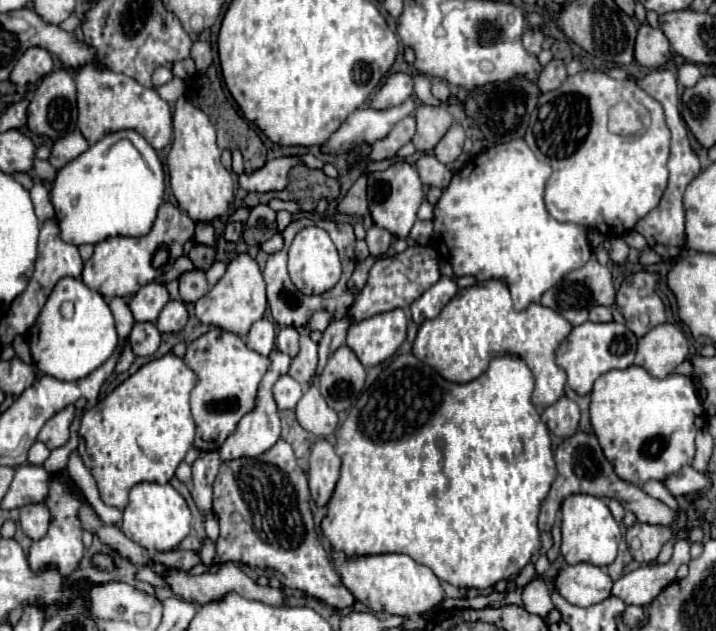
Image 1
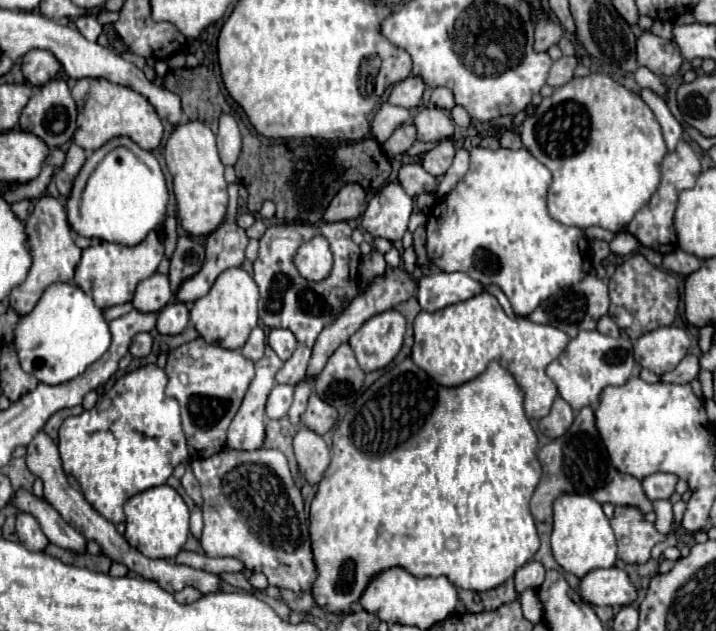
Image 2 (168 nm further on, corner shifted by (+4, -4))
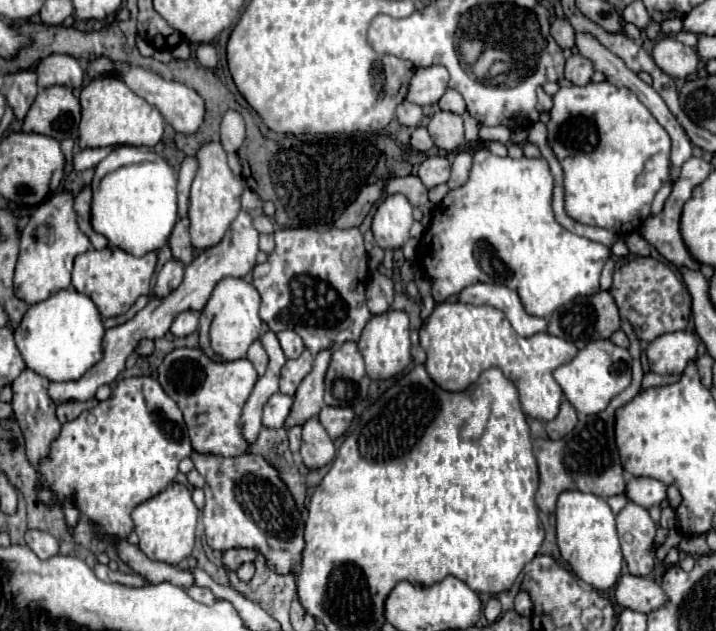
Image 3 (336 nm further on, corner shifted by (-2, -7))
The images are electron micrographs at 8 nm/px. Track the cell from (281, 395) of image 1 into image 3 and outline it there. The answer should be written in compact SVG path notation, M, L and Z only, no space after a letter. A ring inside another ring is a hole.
M276 393L268 399L268 403L264 405L264 417L262 417L262 423L266 427L272 427L272 429L278 429L278 427L284 427L288 415L290 415L290 409L292 409L292 403L294 399L290 395L282 395L282 393Z

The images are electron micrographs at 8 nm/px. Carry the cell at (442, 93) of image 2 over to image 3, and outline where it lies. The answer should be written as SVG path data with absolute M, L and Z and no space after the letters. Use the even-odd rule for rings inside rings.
M448 89L448 91L440 97L438 107L440 107L442 111L450 111L450 113L456 113L456 115L462 115L462 113L466 111L466 103L464 103L462 95L460 95L458 91L454 91L454 89Z

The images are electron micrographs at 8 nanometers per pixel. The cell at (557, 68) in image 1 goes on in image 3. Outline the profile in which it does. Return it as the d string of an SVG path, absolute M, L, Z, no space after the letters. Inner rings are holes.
M572 55L568 61L566 61L566 71L564 71L564 77L574 83L574 85L586 85L590 83L590 77L594 73L594 67L588 59L584 59L582 55Z

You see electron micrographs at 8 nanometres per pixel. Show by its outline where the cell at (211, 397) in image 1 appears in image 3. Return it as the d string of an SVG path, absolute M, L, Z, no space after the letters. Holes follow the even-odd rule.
M198 347L196 349L174 349L172 353L166 355L162 365L158 367L158 381L160 381L162 389L176 401L176 405L184 413L184 423L188 427L194 451L222 455L222 457L236 457L236 455L246 453L246 449L248 449L248 445L242 437L242 431L238 429L238 421L240 421L242 407L256 385L256 379L258 379L258 373L248 359L238 359L238 361L230 361L230 363L212 361Z

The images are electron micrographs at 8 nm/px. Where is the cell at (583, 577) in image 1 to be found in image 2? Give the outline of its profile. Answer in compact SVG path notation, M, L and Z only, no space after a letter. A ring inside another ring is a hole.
M622 568L592 570L580 580L580 596L596 606L628 606L636 602L638 588Z

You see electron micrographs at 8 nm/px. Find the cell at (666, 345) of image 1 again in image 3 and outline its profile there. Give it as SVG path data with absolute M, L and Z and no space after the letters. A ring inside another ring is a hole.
M674 331L656 337L648 347L648 363L654 373L682 373L696 359L698 339L692 331Z

